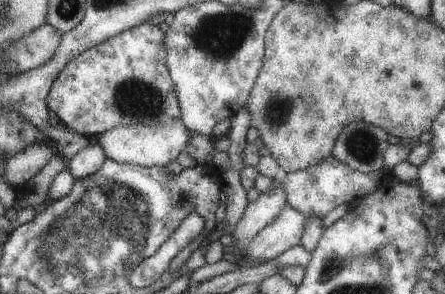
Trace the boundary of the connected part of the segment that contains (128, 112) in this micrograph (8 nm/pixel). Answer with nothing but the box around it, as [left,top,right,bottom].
[47,22,181,137]

